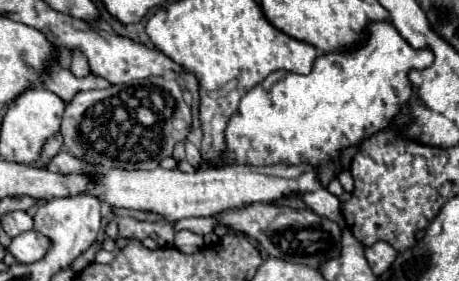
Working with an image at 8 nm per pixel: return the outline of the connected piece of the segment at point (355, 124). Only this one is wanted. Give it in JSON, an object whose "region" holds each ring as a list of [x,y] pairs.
{"region":[[[376,21],[366,25],[366,37],[362,43],[342,49],[324,53],[316,59],[312,73],[298,75],[290,71],[274,71],[254,89],[250,89],[242,101],[238,111],[230,117],[226,127],[226,163],[240,163],[240,165],[274,165],[274,161],[282,161],[284,165],[298,165],[310,163],[318,167],[318,177],[324,187],[330,179],[338,175],[342,169],[338,161],[340,151],[346,149],[376,133],[382,131],[382,125],[394,113],[402,109],[402,105],[410,97],[410,69],[424,69],[430,67],[434,55],[430,49],[414,49],[408,45],[406,39],[396,31],[390,21]]]}

